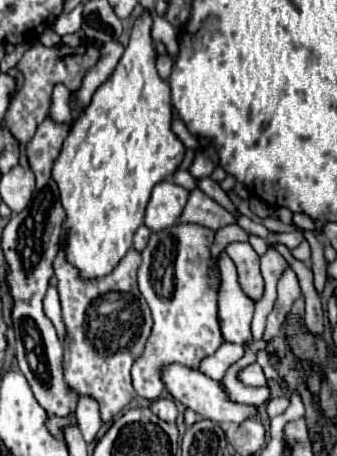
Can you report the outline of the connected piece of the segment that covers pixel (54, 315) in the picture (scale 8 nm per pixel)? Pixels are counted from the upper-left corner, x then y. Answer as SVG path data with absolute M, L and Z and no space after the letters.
M50 285L50 287L48 287L48 291L46 291L46 297L44 297L44 313L46 313L46 315L48 315L48 319L54 323L56 331L58 331L58 337L60 337L60 339L64 339L66 329L64 329L62 315L60 315L60 299L58 299L56 285Z

